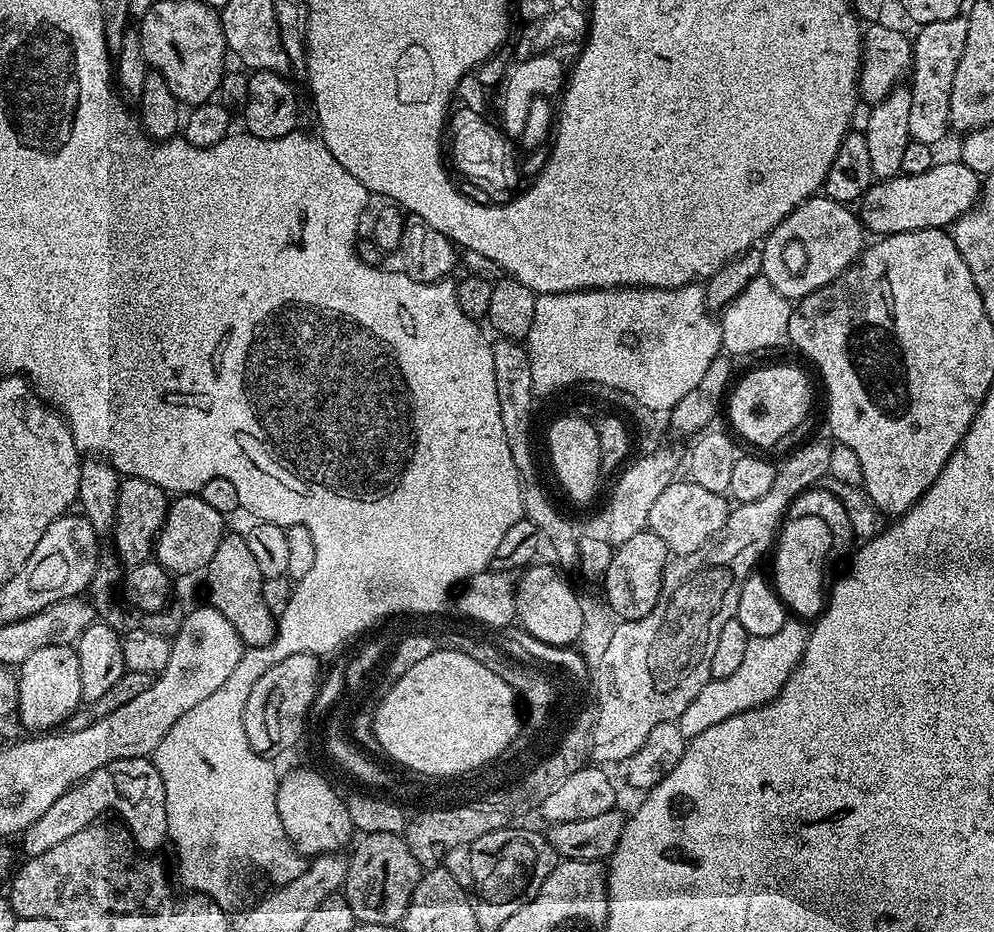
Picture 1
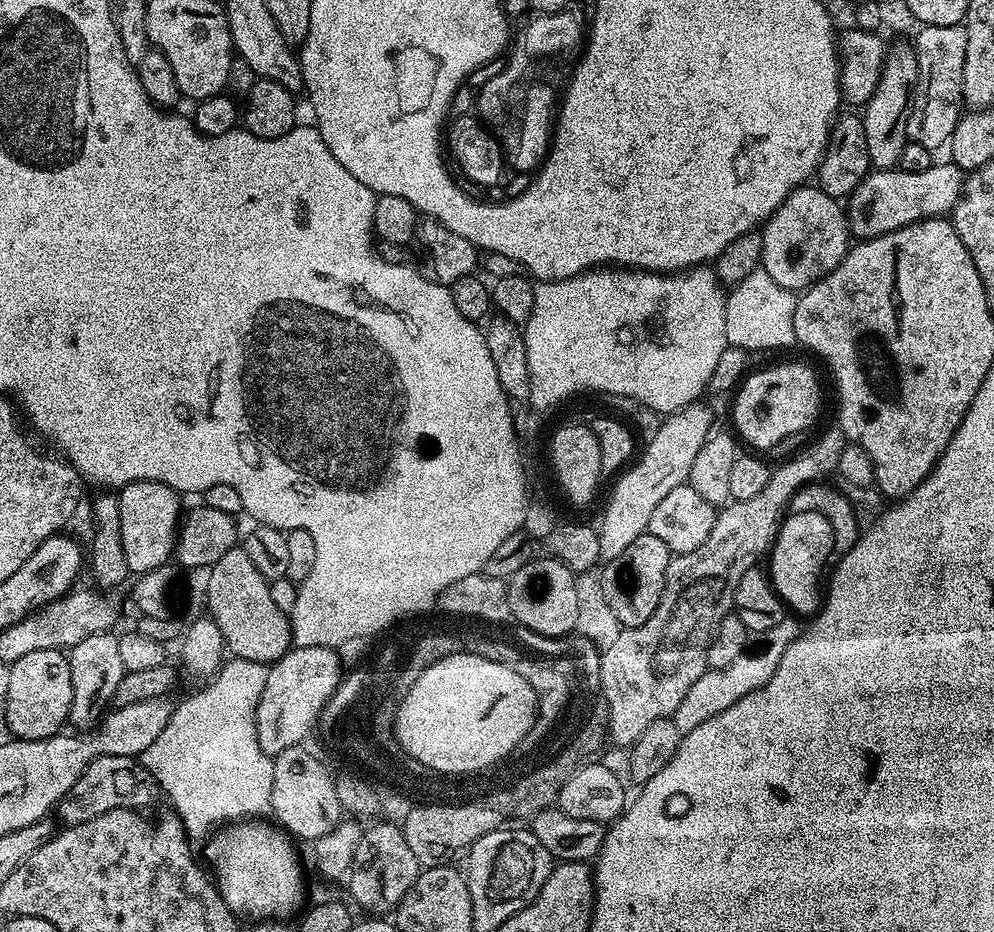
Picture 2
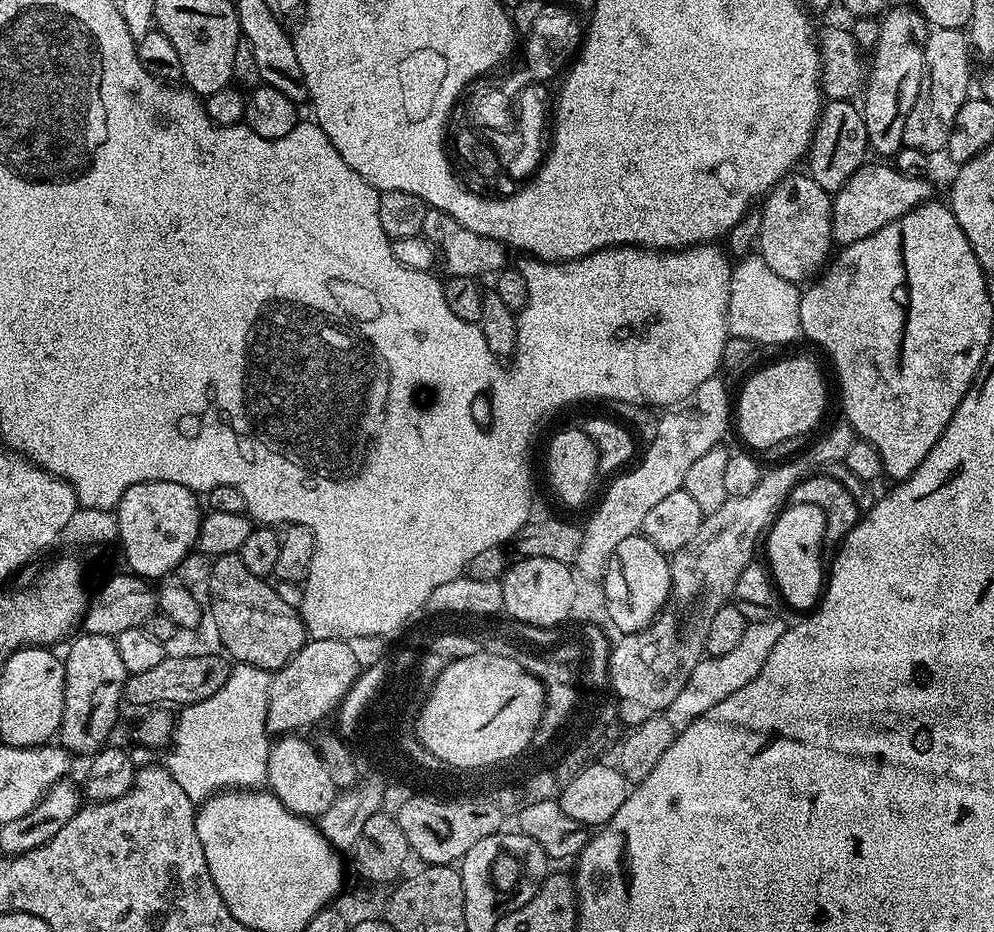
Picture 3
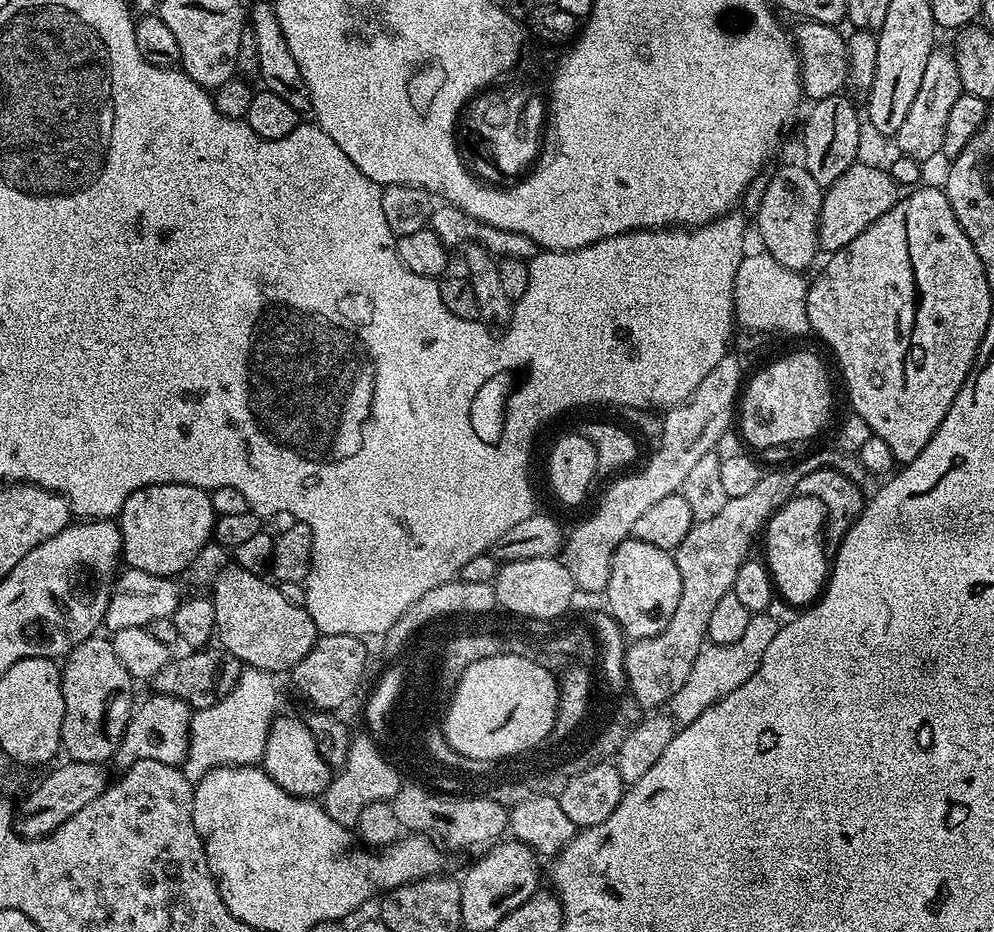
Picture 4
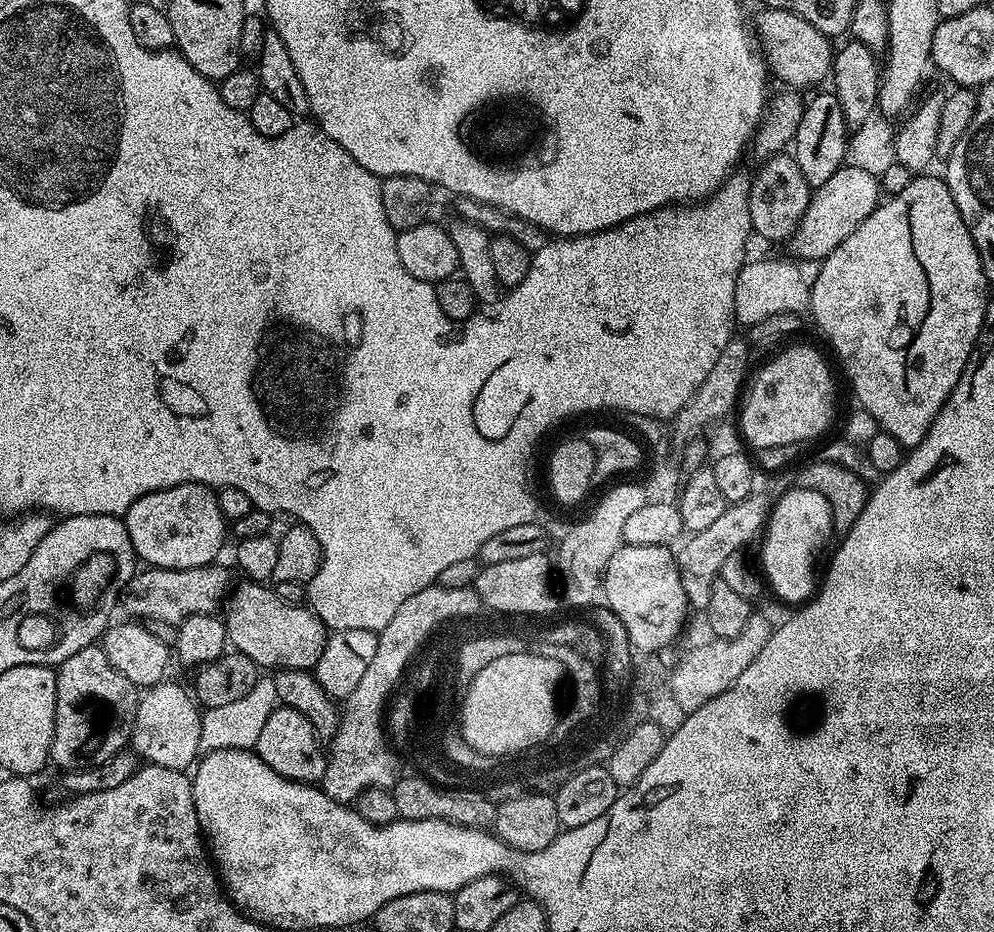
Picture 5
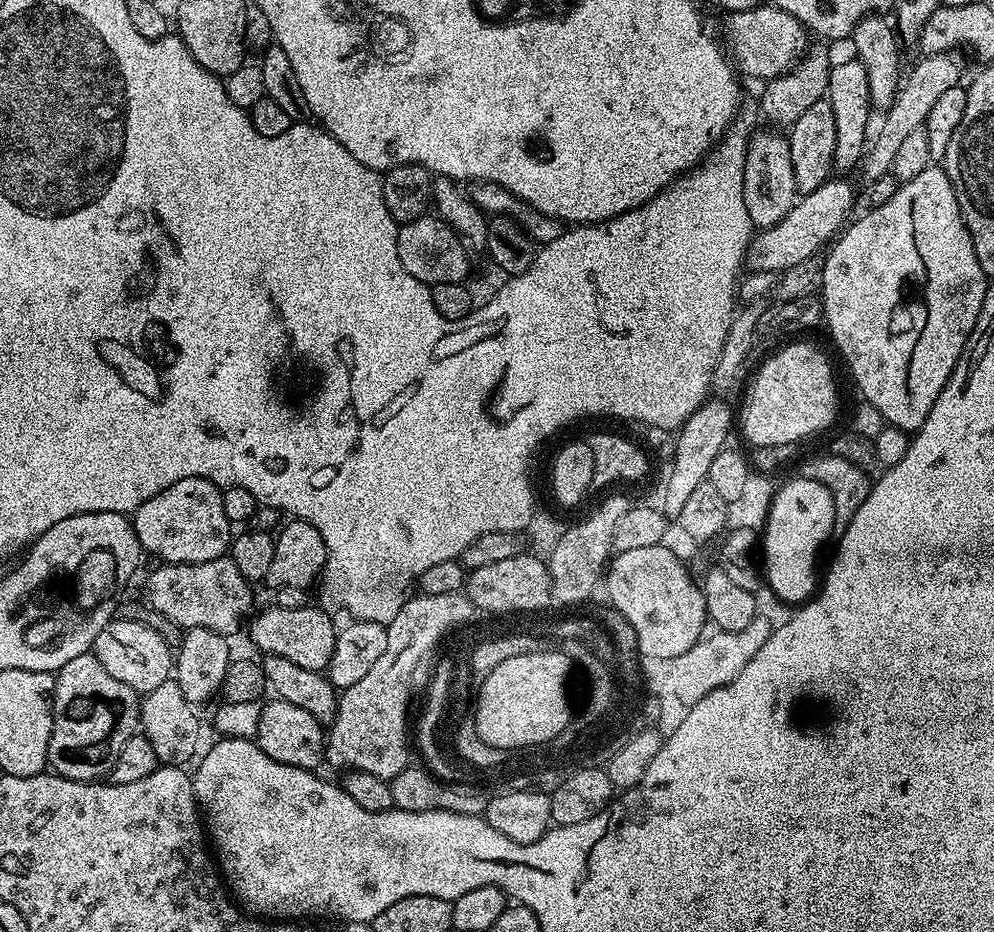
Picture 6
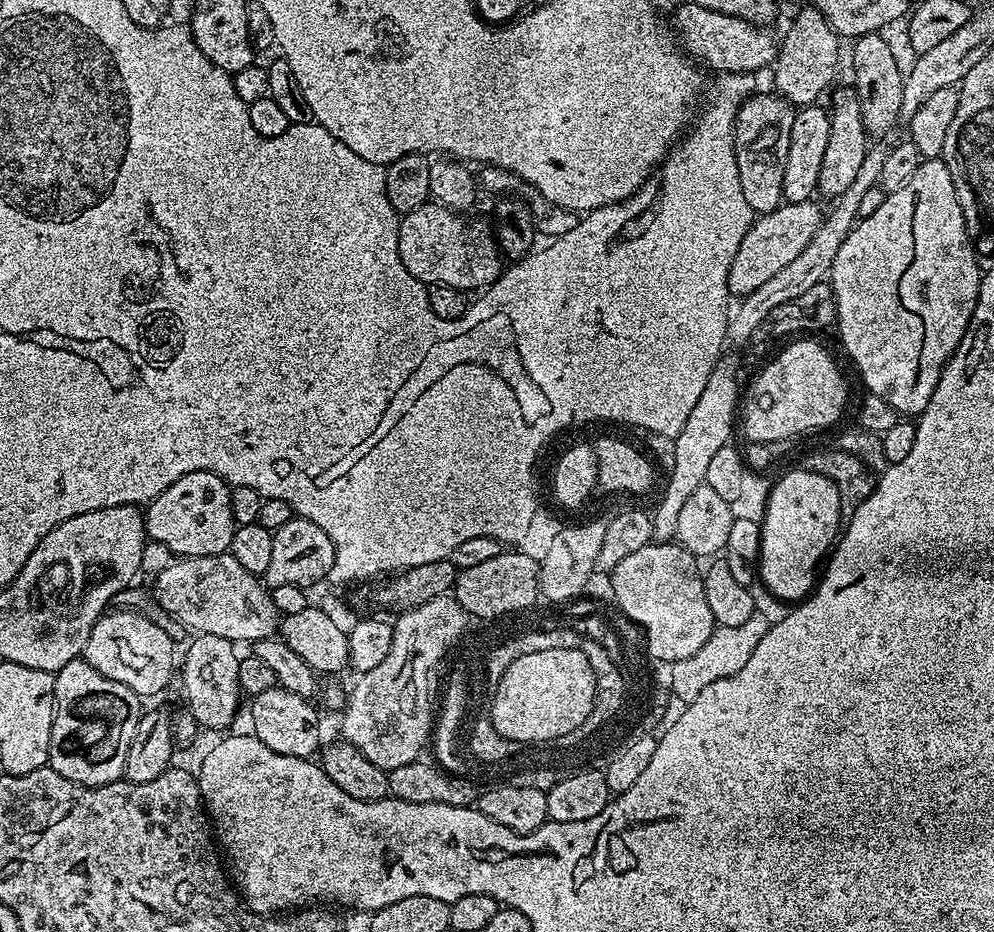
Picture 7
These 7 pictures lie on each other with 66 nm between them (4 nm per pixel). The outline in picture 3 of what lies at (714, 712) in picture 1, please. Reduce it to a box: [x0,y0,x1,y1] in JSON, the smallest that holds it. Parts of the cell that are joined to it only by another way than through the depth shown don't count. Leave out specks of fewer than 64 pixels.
[663,618,785,730]

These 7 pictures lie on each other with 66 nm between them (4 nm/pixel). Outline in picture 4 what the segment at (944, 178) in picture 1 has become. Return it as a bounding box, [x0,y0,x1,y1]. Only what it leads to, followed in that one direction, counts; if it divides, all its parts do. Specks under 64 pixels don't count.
[818,162,898,254]

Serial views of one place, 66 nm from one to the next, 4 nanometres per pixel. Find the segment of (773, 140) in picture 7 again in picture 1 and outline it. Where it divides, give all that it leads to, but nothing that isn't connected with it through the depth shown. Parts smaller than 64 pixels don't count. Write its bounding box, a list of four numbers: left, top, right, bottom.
[762,194,866,302]

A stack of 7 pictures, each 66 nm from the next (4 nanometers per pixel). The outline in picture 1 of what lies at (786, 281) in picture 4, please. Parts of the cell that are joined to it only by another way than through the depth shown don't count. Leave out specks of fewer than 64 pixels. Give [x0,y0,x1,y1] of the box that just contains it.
[720,274,792,357]

